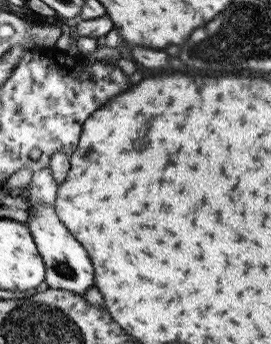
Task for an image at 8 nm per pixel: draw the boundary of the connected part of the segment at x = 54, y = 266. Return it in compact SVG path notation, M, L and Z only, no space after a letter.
M29 191L25 193L23 198L29 203L29 215L31 215L27 225L30 227L34 242L45 264L46 286L52 289L75 292L84 296L85 291L94 287L93 283L95 283L95 273L93 273L93 265L91 265L91 259L89 259L87 251L61 223L54 206L33 202L33 199L30 199Z

